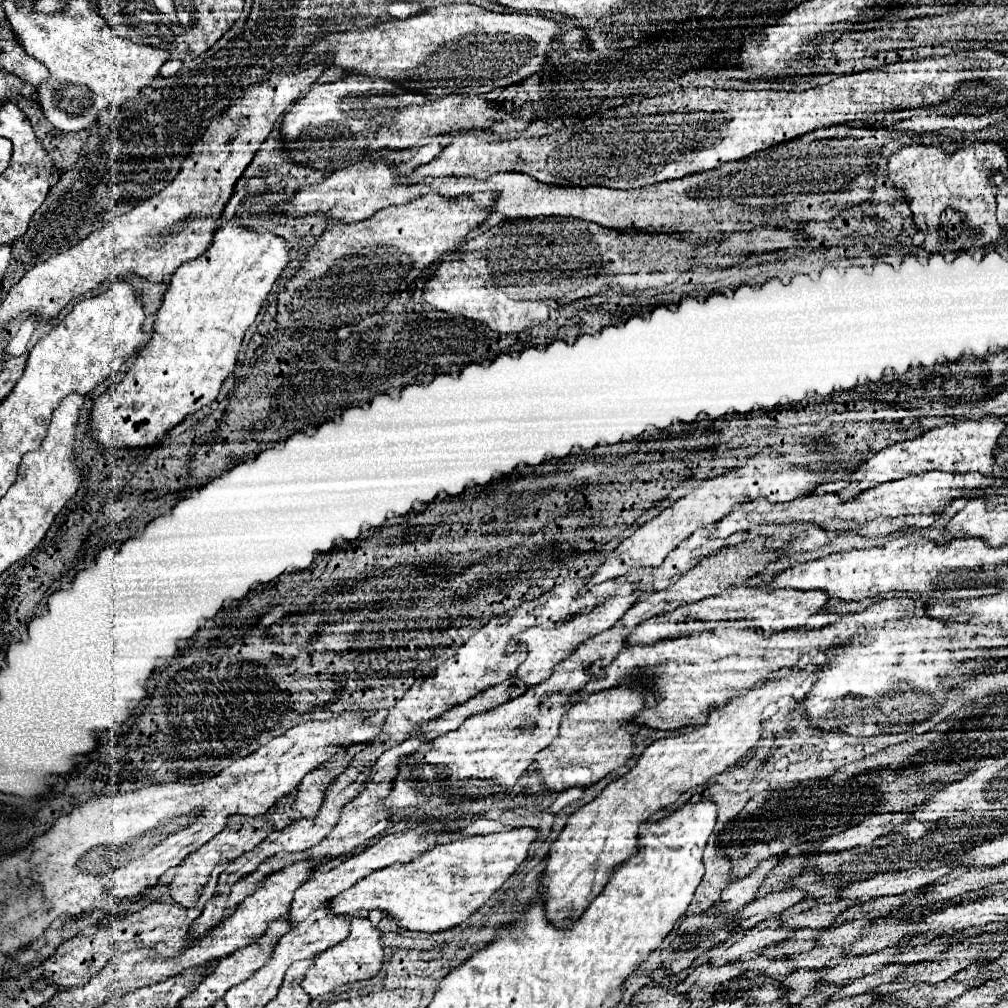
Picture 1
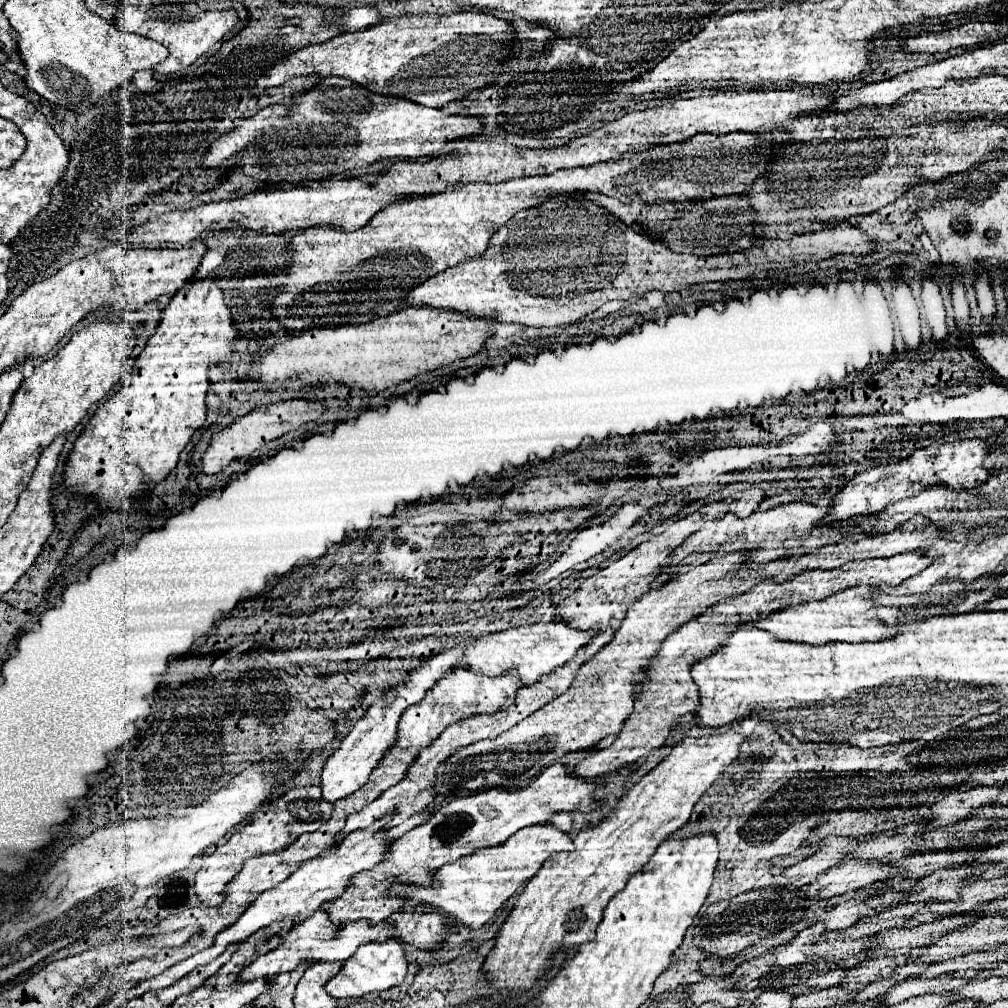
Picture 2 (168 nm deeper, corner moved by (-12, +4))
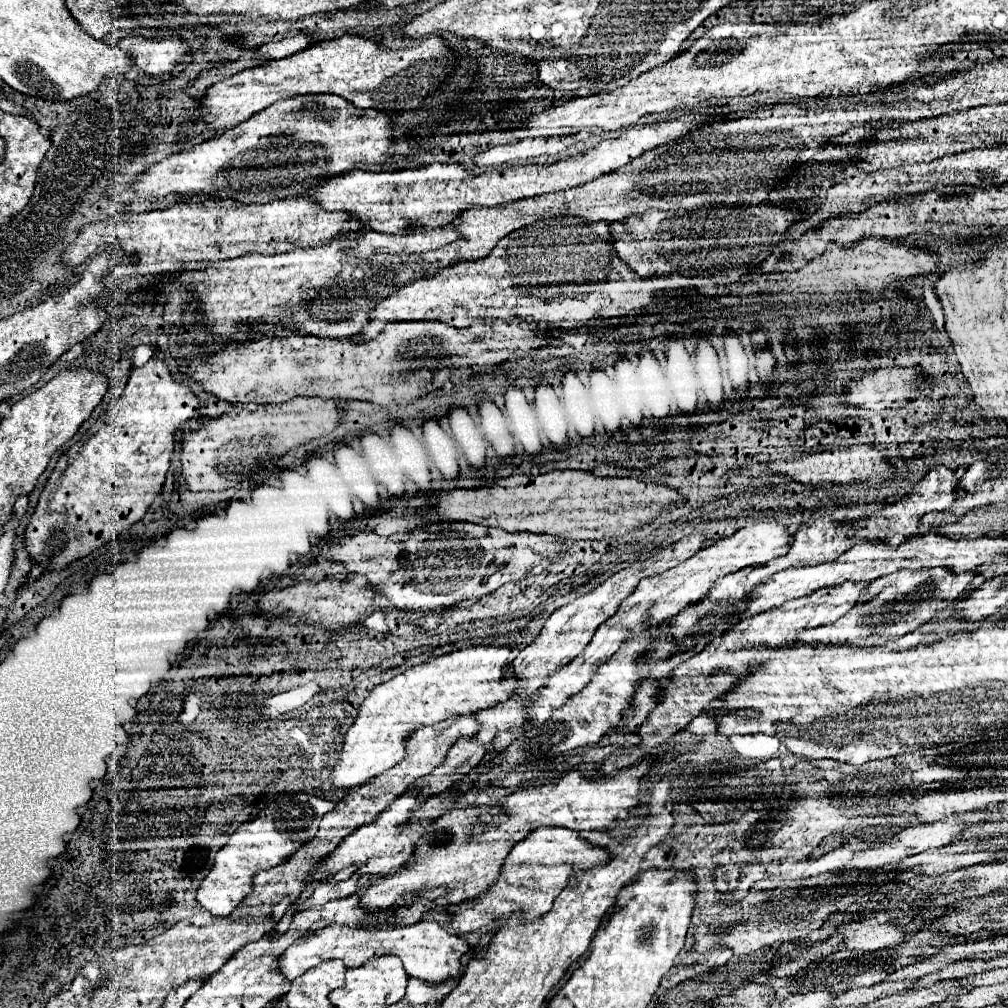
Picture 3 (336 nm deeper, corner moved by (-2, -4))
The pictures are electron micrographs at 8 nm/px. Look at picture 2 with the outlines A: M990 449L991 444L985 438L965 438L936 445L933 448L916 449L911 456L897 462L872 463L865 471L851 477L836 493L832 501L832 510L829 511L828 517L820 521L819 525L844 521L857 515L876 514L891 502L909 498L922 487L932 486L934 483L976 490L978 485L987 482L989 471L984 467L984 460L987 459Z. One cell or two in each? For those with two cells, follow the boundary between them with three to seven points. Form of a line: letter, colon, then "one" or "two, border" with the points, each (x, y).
A: one

